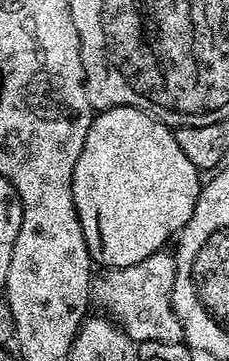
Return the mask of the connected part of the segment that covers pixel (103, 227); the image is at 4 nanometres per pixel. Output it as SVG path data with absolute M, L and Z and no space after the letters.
M116 106L100 111L94 117L83 144L83 152L75 164L73 173L73 199L79 224L83 228L83 240L89 256L101 268L120 268L139 264L147 256L158 253L165 241L181 233L195 212L197 198L203 185L202 175L183 156L176 133L152 114L136 110L134 106Z

